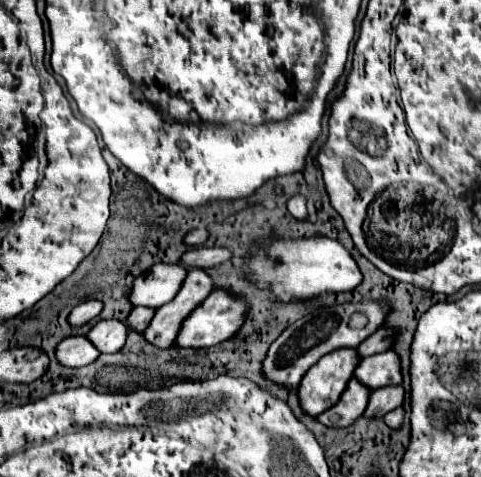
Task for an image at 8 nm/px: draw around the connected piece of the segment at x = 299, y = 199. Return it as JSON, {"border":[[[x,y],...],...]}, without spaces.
{"border":[[[293,195],[293,197],[289,197],[289,201],[287,201],[287,209],[289,209],[289,213],[293,215],[293,217],[297,217],[297,219],[305,219],[305,215],[307,215],[307,209],[305,209],[305,197],[303,195]]]}

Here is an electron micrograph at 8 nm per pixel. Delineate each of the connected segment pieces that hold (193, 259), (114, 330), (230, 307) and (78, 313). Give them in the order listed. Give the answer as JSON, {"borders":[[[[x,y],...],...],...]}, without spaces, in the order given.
{"borders":[[[[195,247],[181,255],[179,265],[183,265],[185,269],[191,269],[191,267],[207,269],[207,267],[215,267],[217,263],[221,263],[229,257],[231,257],[231,251],[227,251],[223,247]]],[[[109,319],[109,321],[99,321],[85,337],[95,345],[99,353],[117,353],[121,345],[125,345],[127,329],[123,321]]],[[[215,289],[183,319],[181,329],[173,341],[173,347],[195,347],[195,349],[213,347],[225,341],[225,337],[233,337],[233,333],[241,327],[245,313],[247,313],[247,305],[243,301],[233,299],[227,291]]],[[[85,301],[85,303],[77,305],[71,311],[71,315],[67,317],[67,321],[69,321],[71,327],[81,327],[81,325],[85,325],[87,321],[91,321],[99,313],[101,313],[101,303],[99,301]]]]}

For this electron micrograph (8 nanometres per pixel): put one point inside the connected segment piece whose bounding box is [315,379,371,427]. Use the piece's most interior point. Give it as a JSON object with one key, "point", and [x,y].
{"point":[354,400]}

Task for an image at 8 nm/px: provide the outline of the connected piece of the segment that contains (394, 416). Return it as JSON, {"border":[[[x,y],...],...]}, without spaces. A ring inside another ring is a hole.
{"border":[[[401,407],[393,409],[391,413],[387,413],[387,415],[383,417],[383,421],[385,421],[391,429],[399,429],[401,423],[403,423],[403,409],[401,409]]]}

